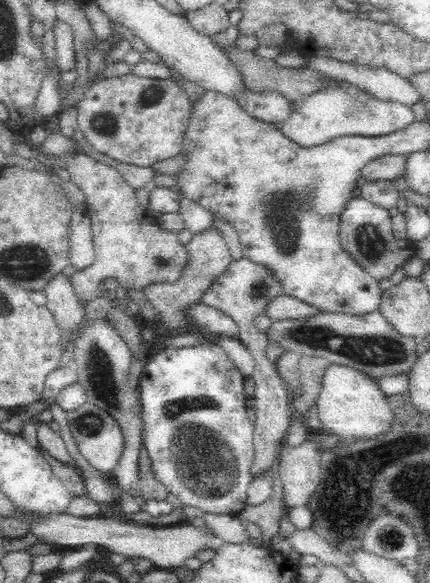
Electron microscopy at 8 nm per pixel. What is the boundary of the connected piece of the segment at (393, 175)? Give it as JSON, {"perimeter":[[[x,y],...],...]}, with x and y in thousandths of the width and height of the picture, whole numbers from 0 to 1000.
{"perimeter":[[[907,261],[870,269],[842,290],[853,310],[916,310],[949,297],[958,261]]]}

